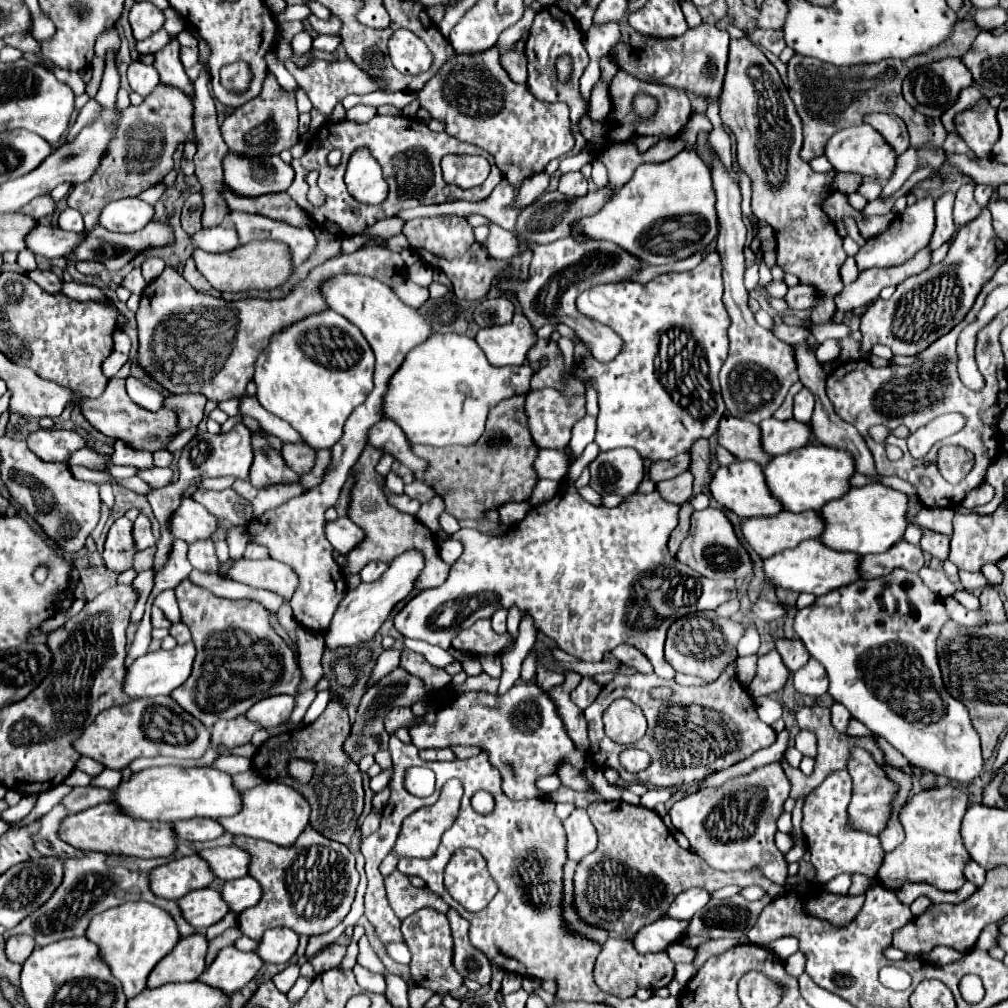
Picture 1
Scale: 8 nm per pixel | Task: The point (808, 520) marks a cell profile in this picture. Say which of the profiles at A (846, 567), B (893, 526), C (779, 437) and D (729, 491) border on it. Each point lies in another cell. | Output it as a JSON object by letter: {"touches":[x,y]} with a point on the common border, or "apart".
{"A":{"touches":[791,548]},"B":{"touches":[824,523]},"C":"apart","D":{"touches":[763,515]}}

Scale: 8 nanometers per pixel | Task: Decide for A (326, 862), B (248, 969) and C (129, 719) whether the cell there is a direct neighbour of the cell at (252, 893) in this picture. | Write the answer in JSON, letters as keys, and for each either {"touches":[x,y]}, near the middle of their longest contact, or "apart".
{"A":{"touches":[260,889]},"B":"apart","C":"apart"}

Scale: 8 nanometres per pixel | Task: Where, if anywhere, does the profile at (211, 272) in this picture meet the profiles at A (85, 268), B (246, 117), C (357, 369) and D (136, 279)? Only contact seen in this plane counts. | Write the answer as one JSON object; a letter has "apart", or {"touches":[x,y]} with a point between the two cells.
{"A":"apart","B":"apart","C":"apart","D":"apart"}

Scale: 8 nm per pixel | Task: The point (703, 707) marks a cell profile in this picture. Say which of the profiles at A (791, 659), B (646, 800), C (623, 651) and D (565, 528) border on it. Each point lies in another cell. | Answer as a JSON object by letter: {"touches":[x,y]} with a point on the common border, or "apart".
{"A":"apart","B":{"touches":[662,787]},"C":{"touches":[645,673]},"D":{"touches":[661,677]}}

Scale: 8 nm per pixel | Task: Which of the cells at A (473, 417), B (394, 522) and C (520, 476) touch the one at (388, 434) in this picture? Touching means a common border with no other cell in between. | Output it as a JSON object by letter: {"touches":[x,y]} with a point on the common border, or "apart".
{"A":{"touches":[399,428]},"B":{"touches":[376,447]},"C":{"touches":[418,457]}}

